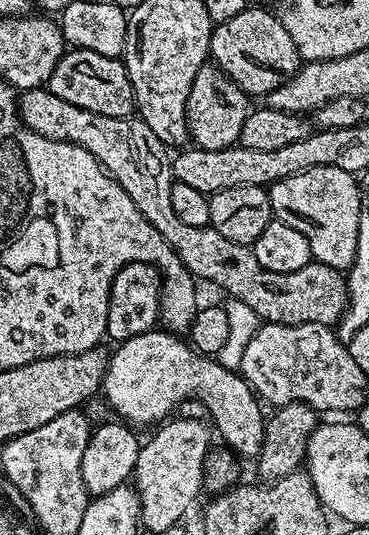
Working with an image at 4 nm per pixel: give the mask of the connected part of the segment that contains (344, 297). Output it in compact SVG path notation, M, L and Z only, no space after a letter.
M41 87L38 89L25 89L19 94L18 108L20 111L20 119L30 131L34 131L38 135L42 135L51 141L70 141L82 147L86 151L90 151L90 155L94 155L94 159L103 165L104 170L108 175L115 179L115 181L122 187L122 191L126 191L126 195L130 195L130 199L134 199L134 205L138 207L138 211L150 222L158 231L158 235L162 235L162 239L166 239L166 243L170 243L170 247L178 255L178 259L182 259L182 263L190 270L192 276L199 279L201 282L209 281L212 285L217 285L220 289L225 289L228 292L227 296L234 301L241 301L246 306L250 307L255 314L260 317L261 322L269 325L284 325L284 326L298 326L302 323L318 323L319 325L326 325L329 327L335 326L340 320L340 316L346 311L348 306L348 279L343 272L334 267L326 266L321 261L309 261L306 267L302 267L298 271L290 271L289 273L279 273L278 271L266 271L258 263L258 259L252 253L251 248L247 245L239 245L230 239L226 239L226 235L218 235L218 231L212 228L211 225L206 227L189 227L187 223L182 223L182 219L178 219L178 215L174 215L174 207L170 207L170 191L174 184L172 176L172 157L170 156L169 146L162 143L162 139L158 139L158 135L154 135L154 131L150 131L150 127L146 127L146 123L141 121L139 116L133 115L131 117L111 117L110 115L98 115L94 111L86 111L82 107L74 107L74 103L66 103L66 99L58 99L58 95L49 93L47 88Z

